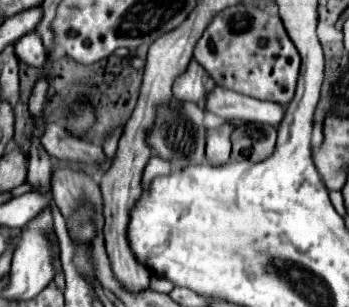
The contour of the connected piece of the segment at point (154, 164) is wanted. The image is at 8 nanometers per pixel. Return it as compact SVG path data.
M151 157L147 167L145 167L145 173L141 177L141 187L143 191L149 191L149 183L155 179L155 177L161 177L161 175L169 175L171 173L171 163L165 163L163 159L159 157Z

